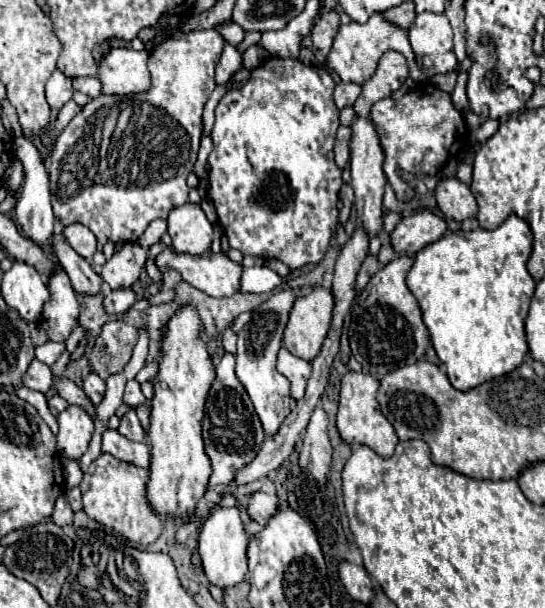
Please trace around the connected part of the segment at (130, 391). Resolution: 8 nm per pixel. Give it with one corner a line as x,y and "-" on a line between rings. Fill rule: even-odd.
127,381
127,387
125,387
125,395
123,395
123,403
131,405
133,409
141,403
145,403
145,395
141,393
141,385
137,381

